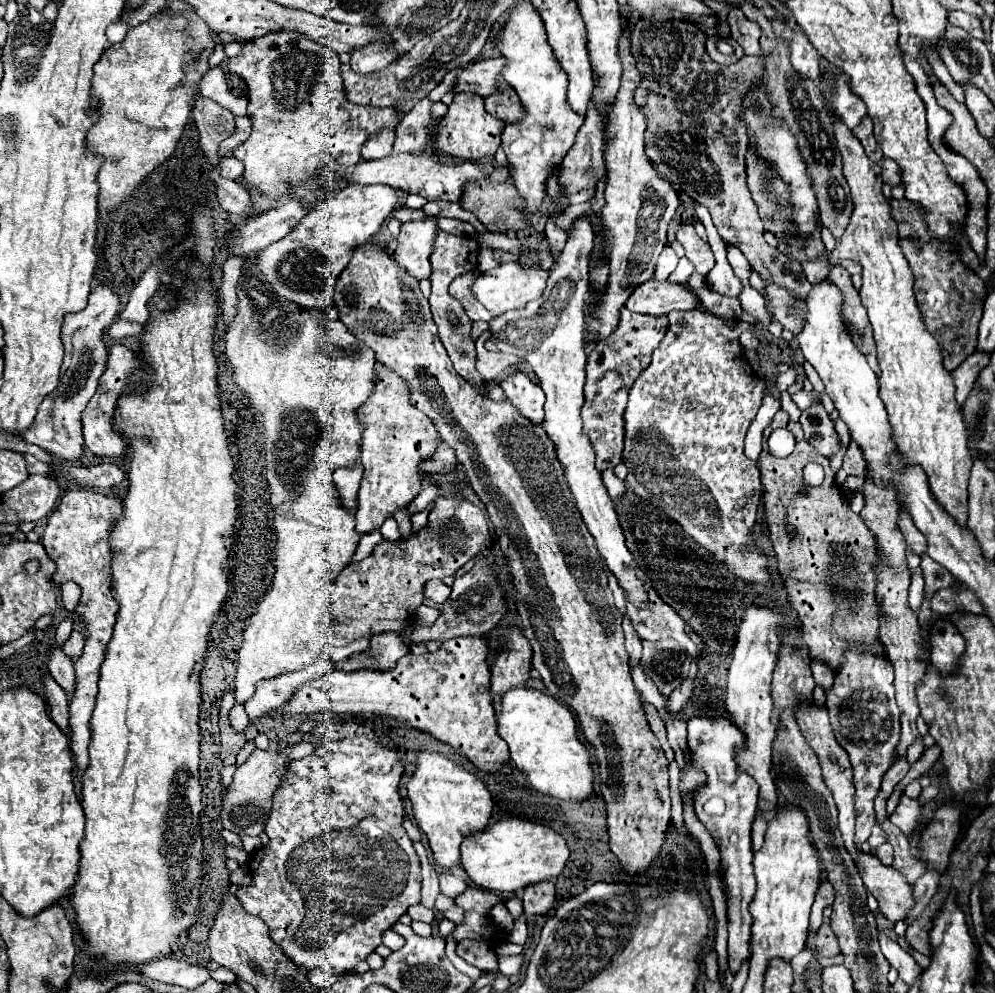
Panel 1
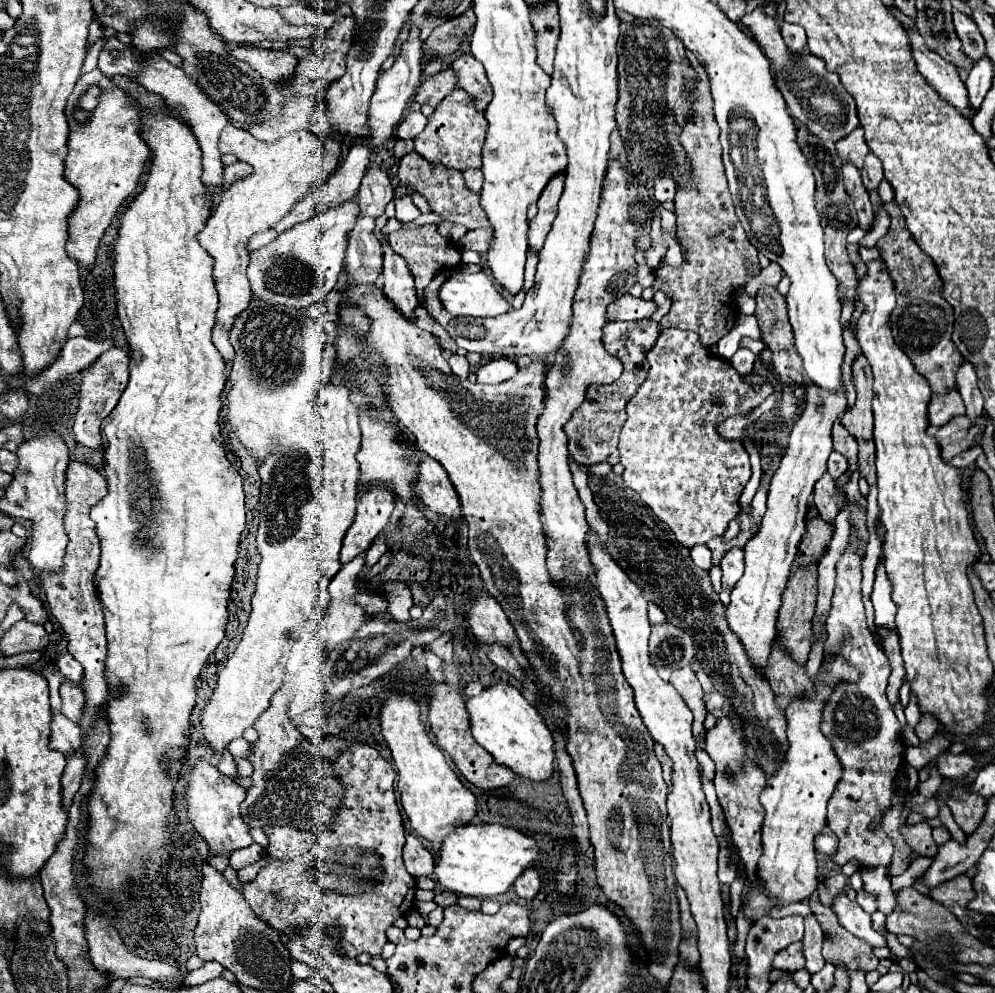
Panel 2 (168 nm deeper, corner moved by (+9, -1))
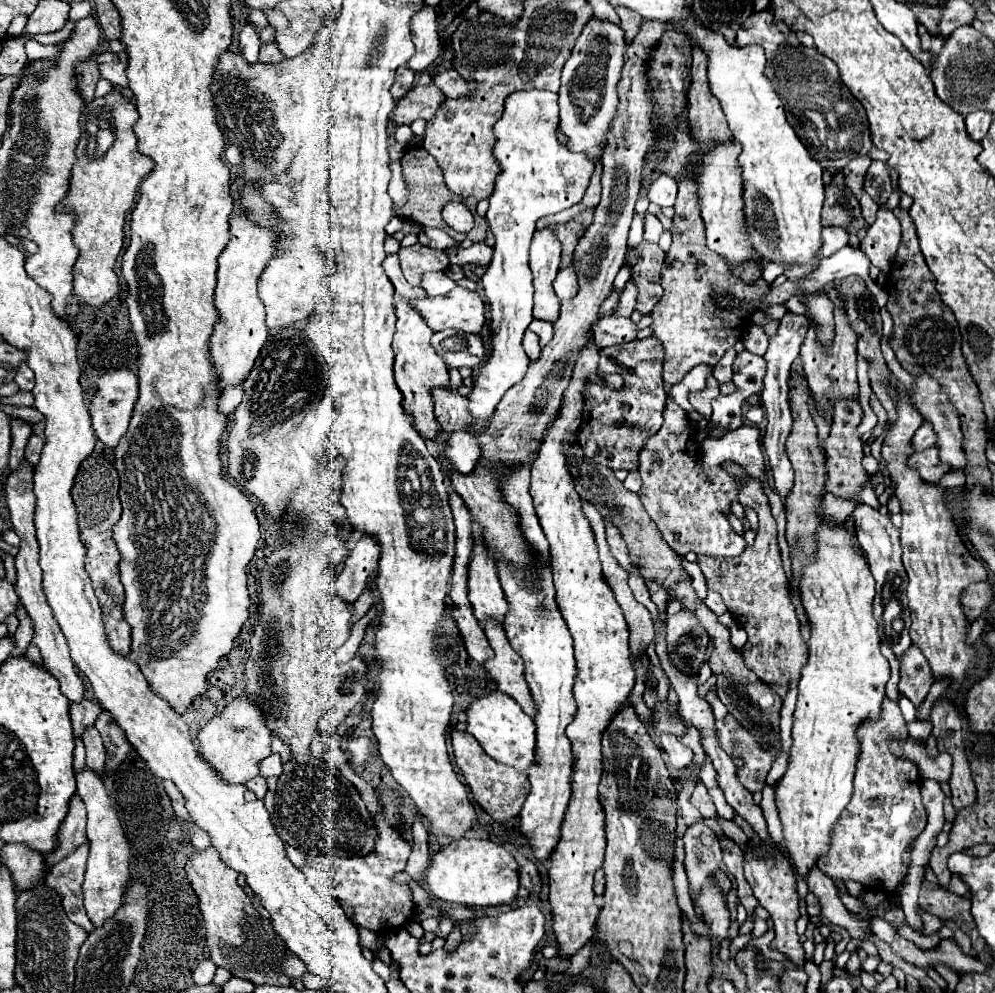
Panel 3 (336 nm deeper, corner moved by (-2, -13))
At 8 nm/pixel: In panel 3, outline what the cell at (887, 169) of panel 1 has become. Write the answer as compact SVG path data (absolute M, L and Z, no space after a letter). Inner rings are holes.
M872 161L868 173L866 173L866 181L864 181L864 191L876 201L876 203L886 203L886 199L892 193L892 183L890 183L890 175L888 175L888 167L882 161Z

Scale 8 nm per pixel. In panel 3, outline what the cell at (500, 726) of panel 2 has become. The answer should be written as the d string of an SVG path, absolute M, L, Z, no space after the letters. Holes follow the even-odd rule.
M494 689L486 697L480 697L470 703L466 709L468 721L466 731L476 737L476 741L482 745L482 749L498 763L516 767L518 771L528 771L536 763L534 749L536 749L536 727L532 717L526 717L520 705L506 693Z

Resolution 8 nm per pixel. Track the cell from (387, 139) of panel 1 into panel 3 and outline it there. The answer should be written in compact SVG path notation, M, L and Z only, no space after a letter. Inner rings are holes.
M422 5L422 9L410 19L412 41L416 45L416 53L408 61L410 69L426 69L438 59L440 51L440 35L436 31L436 11L430 5Z

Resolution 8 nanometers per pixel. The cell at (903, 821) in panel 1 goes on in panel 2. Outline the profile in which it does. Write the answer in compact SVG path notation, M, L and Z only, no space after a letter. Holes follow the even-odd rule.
M907 821L901 825L901 833L905 837L905 843L909 843L911 849L917 849L921 855L935 855L937 845L931 837L931 827L927 821L921 821L919 825L909 825Z

